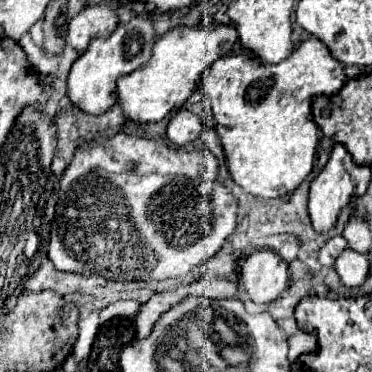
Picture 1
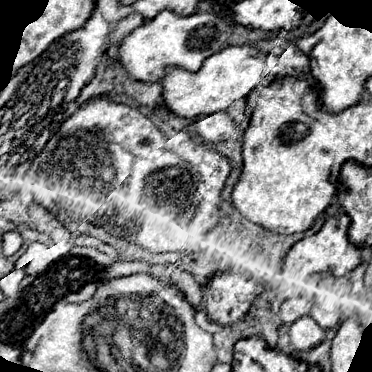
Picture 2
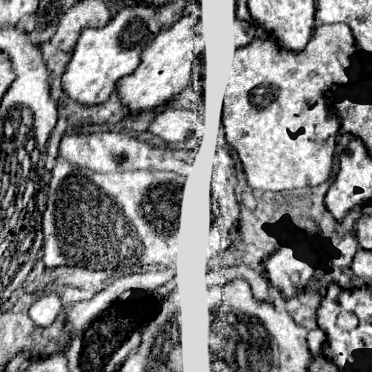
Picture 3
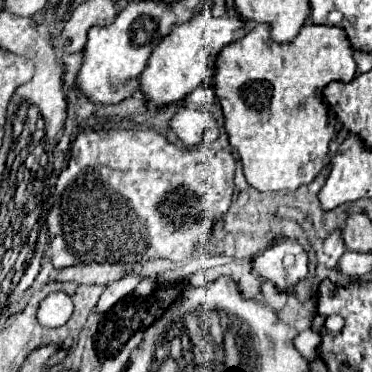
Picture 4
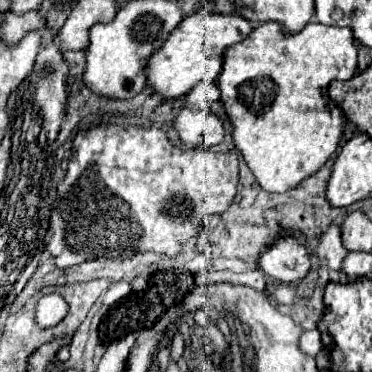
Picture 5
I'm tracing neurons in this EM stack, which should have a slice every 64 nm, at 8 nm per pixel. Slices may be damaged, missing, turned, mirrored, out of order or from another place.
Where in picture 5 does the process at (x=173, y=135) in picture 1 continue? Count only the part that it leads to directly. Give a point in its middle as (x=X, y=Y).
(x=198, y=128)

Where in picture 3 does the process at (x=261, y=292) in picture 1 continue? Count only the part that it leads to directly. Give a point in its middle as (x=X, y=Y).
(x=291, y=268)

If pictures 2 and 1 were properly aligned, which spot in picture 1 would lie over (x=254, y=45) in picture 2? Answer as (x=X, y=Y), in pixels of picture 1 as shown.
(x=186, y=20)

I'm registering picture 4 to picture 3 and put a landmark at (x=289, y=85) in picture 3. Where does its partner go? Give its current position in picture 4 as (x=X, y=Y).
(x=280, y=85)

